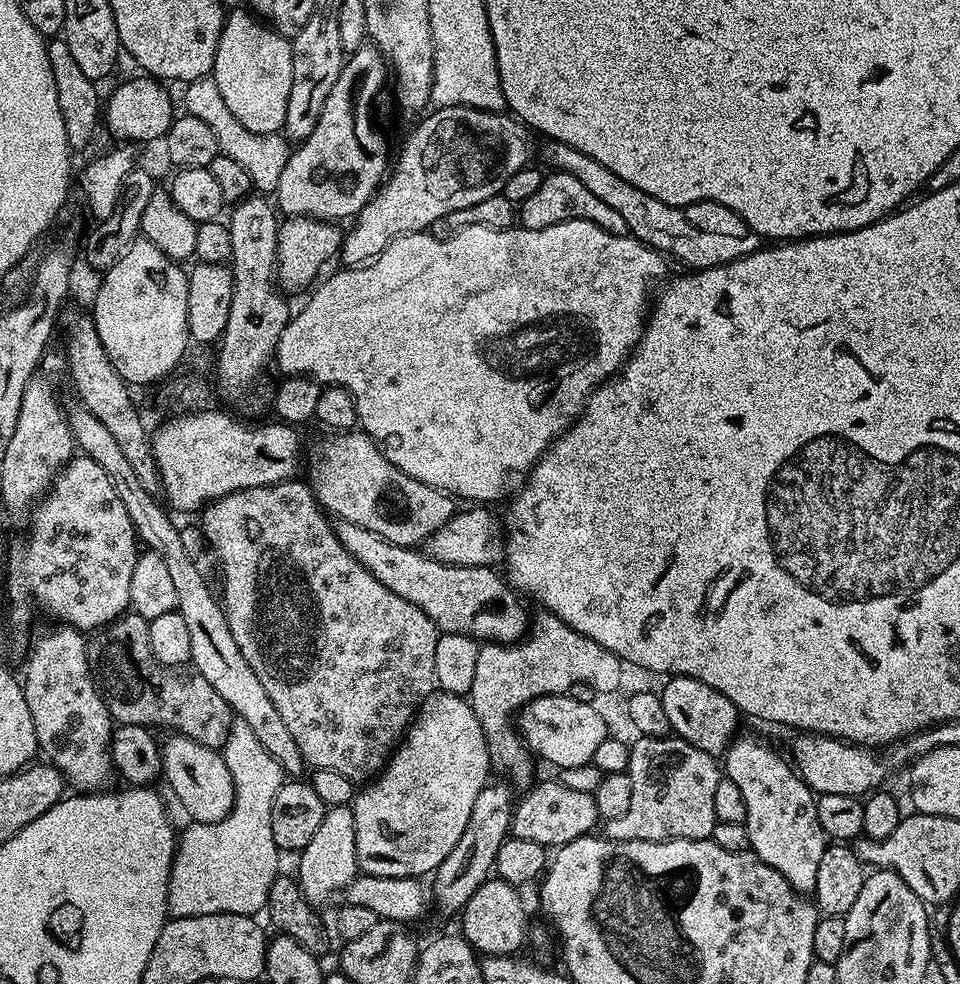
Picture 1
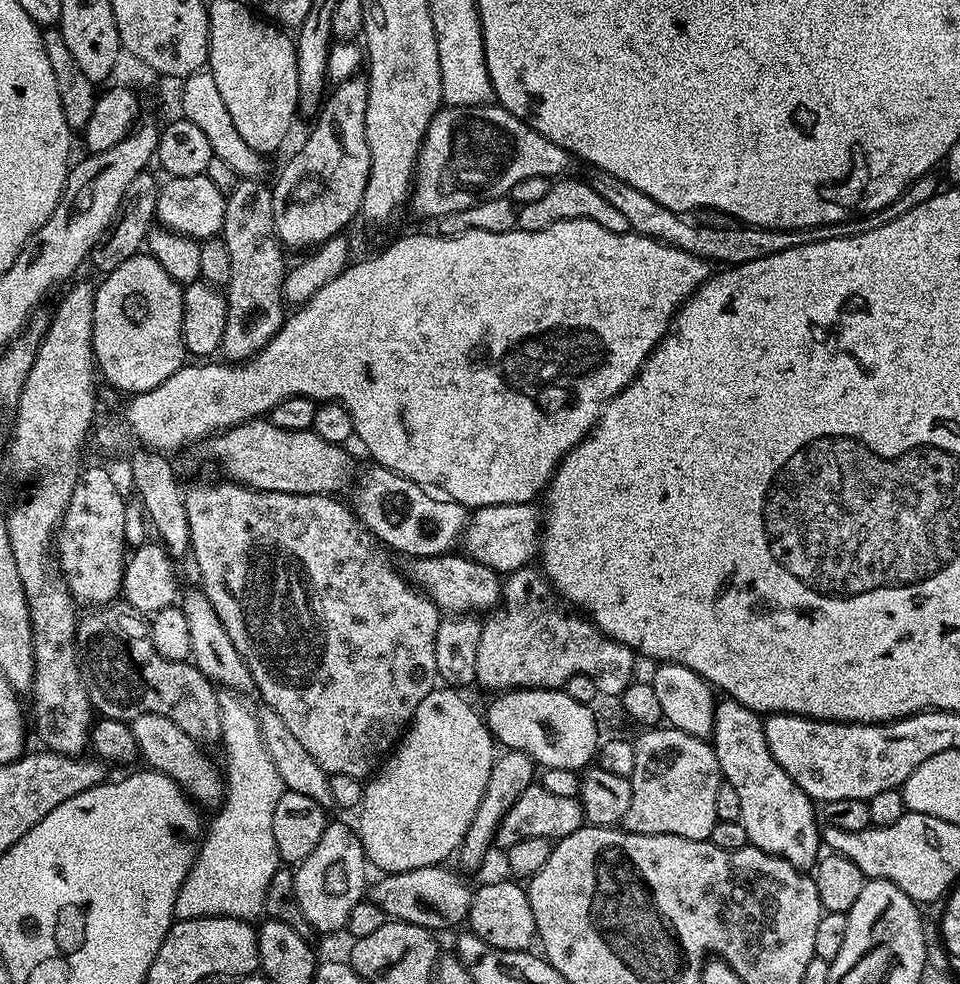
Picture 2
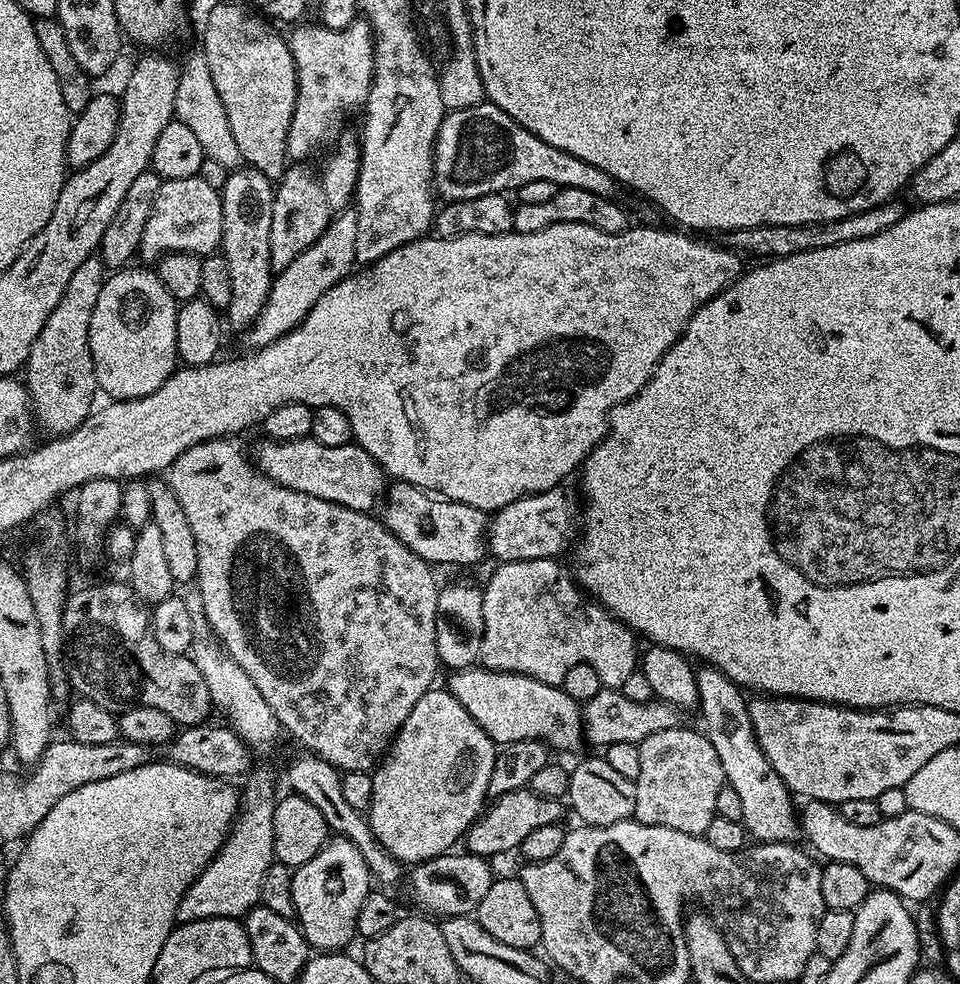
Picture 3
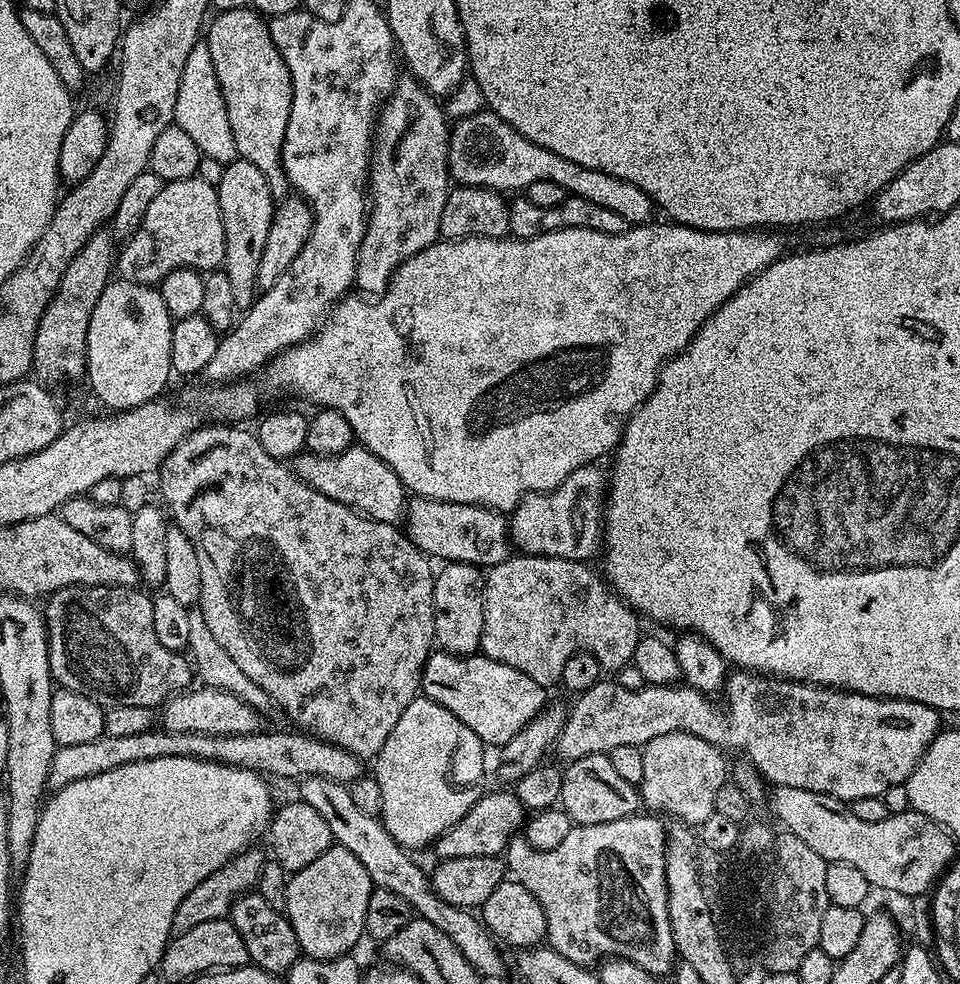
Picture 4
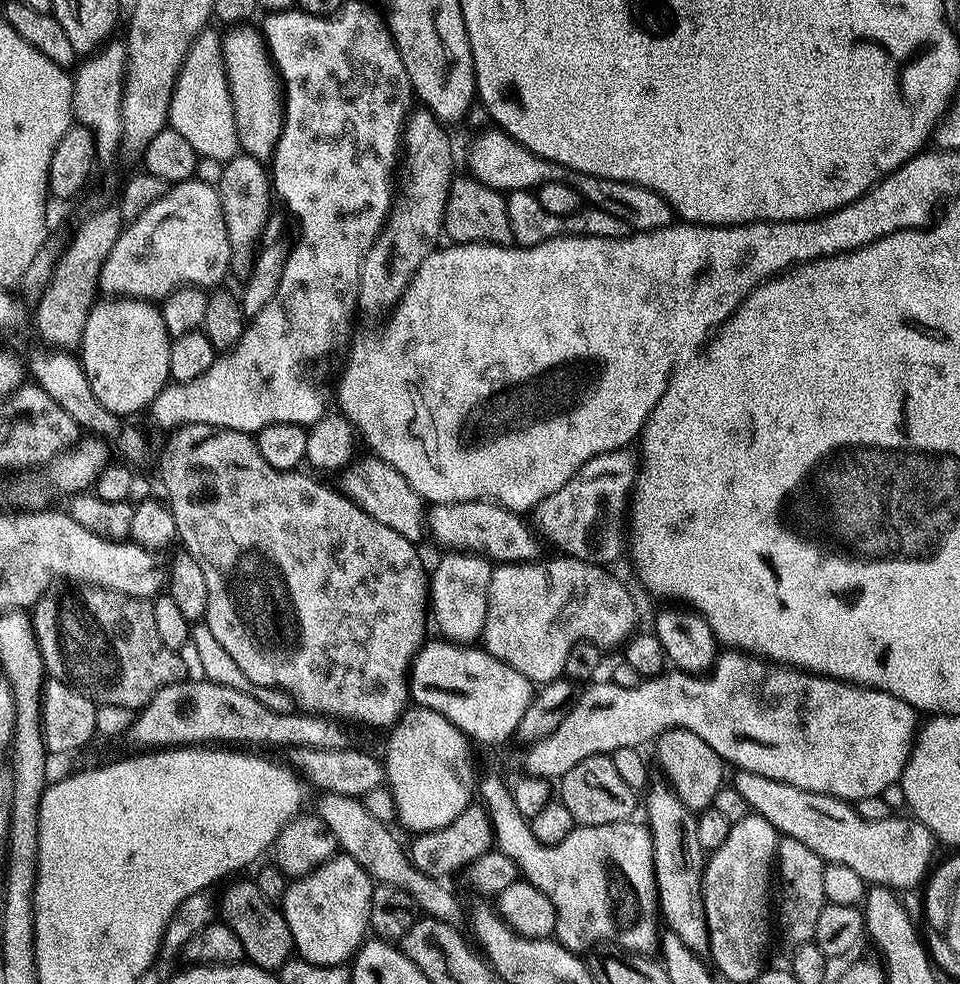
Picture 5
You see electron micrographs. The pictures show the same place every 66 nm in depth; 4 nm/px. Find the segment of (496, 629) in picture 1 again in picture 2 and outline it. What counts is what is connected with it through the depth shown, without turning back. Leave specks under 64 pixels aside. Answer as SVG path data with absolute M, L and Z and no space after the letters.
M467 555L418 556L407 561L406 576L444 614L488 614L501 603L502 580L490 566L482 566Z

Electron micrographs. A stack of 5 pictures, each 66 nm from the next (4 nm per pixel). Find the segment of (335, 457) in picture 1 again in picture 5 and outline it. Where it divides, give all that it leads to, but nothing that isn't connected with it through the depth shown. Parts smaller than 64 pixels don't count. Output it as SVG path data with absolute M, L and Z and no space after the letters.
M467 500L466 502L454 502L453 504L434 504L426 512L427 531L430 536L433 536L441 544L441 549L483 553L495 563L529 563L541 555L538 544L540 540L537 533L529 523L527 525L523 520L524 518L519 513L514 513L495 501L489 500Z

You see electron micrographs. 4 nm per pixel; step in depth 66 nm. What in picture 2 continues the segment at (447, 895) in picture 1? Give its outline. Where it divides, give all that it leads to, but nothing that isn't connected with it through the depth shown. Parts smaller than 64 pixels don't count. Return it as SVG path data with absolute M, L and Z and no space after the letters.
M504 750L495 757L490 776L487 779L485 793L482 794L478 804L477 813L474 814L474 820L470 822L470 828L458 849L461 869L478 867L487 858L488 851L493 851L496 831L506 814L506 810L510 810L510 806L514 806L514 802L518 802L520 795L532 785L537 776L538 765L525 752Z

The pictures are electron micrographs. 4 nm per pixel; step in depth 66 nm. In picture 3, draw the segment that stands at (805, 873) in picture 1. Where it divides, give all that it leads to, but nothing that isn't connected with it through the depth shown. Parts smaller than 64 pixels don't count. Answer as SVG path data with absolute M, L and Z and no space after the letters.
M700 666L700 668L695 669L695 674L696 685L698 686L698 713L700 712L701 718L704 719L702 731L714 746L714 750L718 754L718 762L722 762L726 783L738 793L738 798L742 802L744 829L748 831L749 837L756 842L793 843L797 839L795 836L799 837L801 835L798 808L797 805L792 805L794 796L793 793L789 792L786 782L782 782L782 778L774 770L774 766L770 766L766 754L762 754L762 750L758 746L756 731L748 713L749 701L744 700L745 693L739 684L735 684L730 678L726 678L726 674L722 674L722 670L717 668Z

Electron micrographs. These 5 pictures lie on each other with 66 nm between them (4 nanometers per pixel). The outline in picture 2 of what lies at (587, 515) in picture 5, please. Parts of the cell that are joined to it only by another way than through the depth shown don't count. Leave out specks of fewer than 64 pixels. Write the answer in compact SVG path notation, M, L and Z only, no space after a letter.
M535 503L495 504L477 508L467 517L462 537L462 548L469 560L476 560L482 566L490 566L497 574L517 572L519 568L531 565L532 555L537 555L542 544L542 516Z

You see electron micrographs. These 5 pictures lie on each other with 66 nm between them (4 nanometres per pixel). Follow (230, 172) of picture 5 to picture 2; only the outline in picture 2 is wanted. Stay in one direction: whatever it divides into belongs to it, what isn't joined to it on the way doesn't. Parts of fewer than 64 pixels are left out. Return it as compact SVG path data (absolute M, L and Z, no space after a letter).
M241 179L227 193L224 205L224 231L222 239L230 250L230 282L226 286L226 330L222 334L220 352L228 362L249 360L257 356L284 325L286 301L284 299L285 249L276 236L272 189L263 179Z

